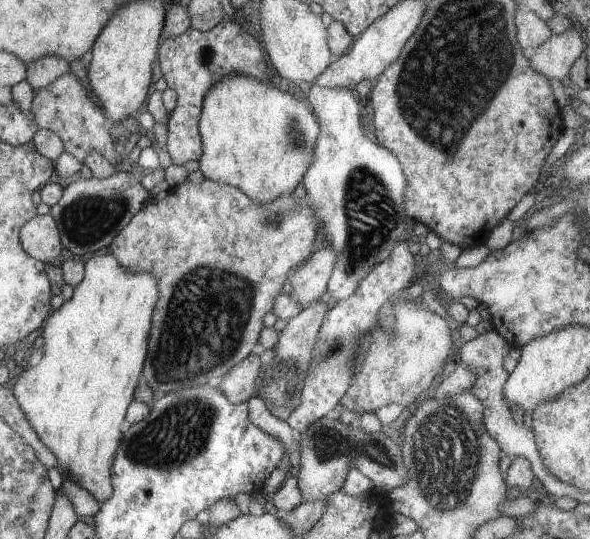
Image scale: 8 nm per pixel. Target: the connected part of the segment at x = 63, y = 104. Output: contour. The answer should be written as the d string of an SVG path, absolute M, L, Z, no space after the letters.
M73 73L59 75L50 85L34 91L30 113L37 123L37 128L55 133L61 139L63 150L73 155L77 161L82 163L83 157L89 151L97 151L111 163L111 166L115 167L119 162L120 159L113 148L114 143L109 137L103 111L87 97L85 89L81 87L81 83Z

